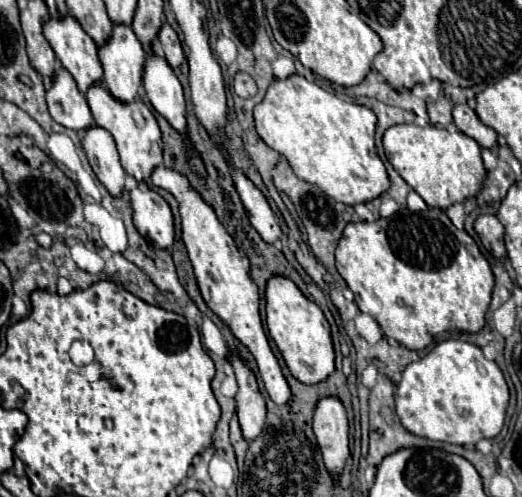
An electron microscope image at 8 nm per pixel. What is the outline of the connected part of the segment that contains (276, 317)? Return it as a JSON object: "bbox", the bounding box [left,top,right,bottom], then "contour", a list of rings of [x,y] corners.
{"bbox":[267,279,335,385],"contour":[[[271,279],[267,283],[267,329],[283,355],[291,375],[303,385],[317,385],[335,371],[335,351],[331,327],[323,311],[307,299],[291,279]]]}

